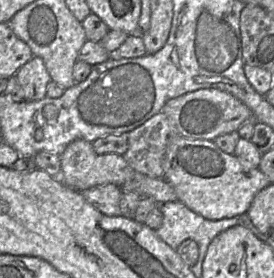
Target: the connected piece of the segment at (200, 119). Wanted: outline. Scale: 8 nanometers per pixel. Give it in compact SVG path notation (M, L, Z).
M207 88L189 92L168 100L162 107L174 132L189 139L214 140L217 136L236 133L241 125L253 120L251 110L225 91Z

